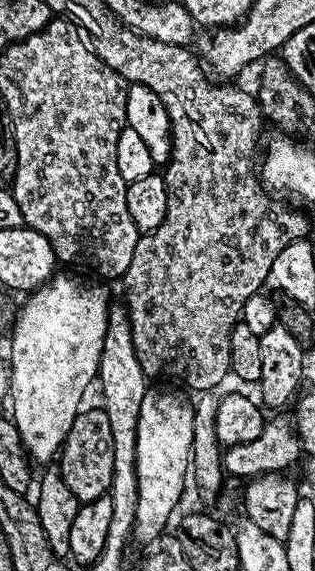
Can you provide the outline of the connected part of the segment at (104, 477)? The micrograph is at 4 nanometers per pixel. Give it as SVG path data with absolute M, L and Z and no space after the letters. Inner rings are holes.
M104 408L85 409L74 416L71 431L59 450L59 468L63 483L67 483L71 495L78 503L94 501L108 494L111 475L115 473L115 451L111 439L111 419L107 419Z

